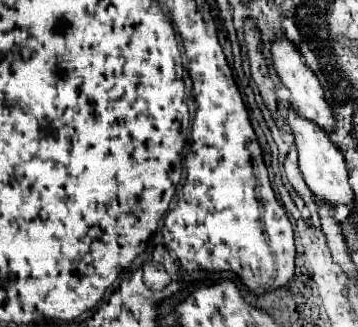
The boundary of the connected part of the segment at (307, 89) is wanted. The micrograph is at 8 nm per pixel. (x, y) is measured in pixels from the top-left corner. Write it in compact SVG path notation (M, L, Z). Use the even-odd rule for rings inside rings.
M279 39L273 43L271 47L273 51L273 67L281 79L281 83L291 91L291 103L297 107L299 115L317 123L321 129L325 129L327 135L333 133L335 129L335 115L333 115L333 109L329 105L329 101L325 99L325 93L323 93L323 87L319 83L319 79L315 77L315 73L305 65L301 53L287 41L287 39Z

